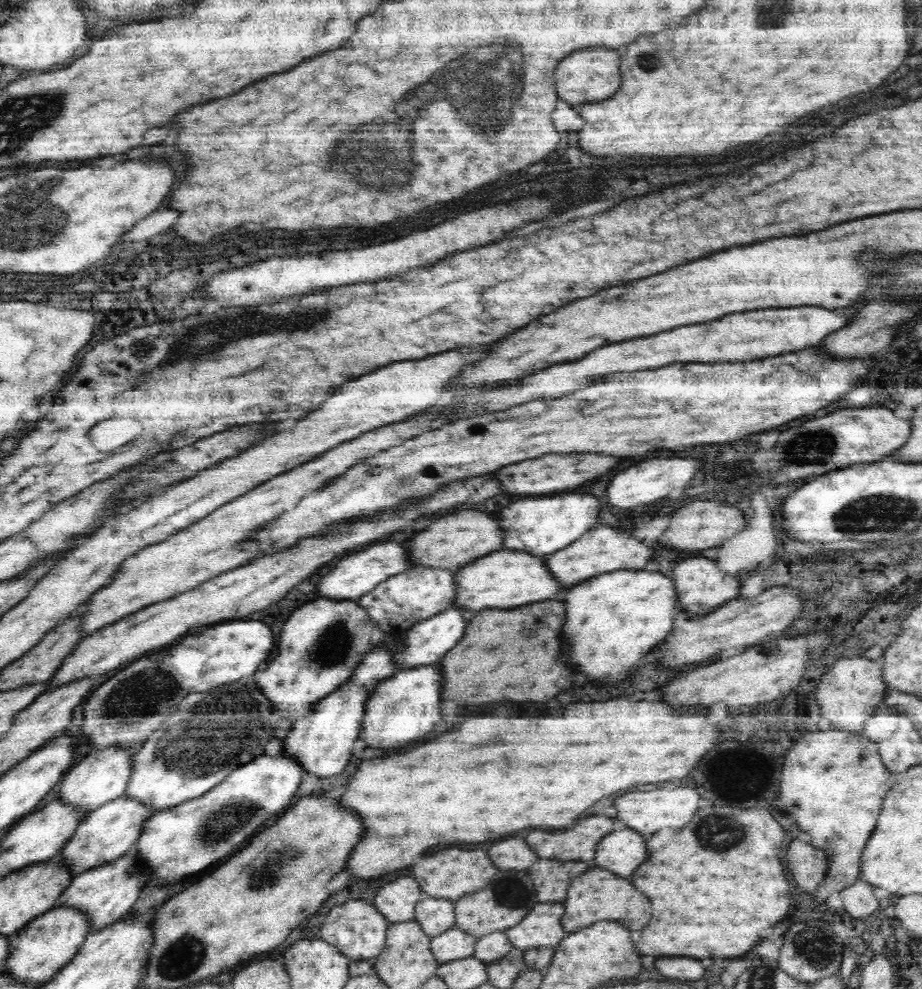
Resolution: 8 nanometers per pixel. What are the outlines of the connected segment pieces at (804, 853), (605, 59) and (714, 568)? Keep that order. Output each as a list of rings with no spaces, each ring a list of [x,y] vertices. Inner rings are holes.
[[[794,840],[788,846],[786,860],[798,886],[804,892],[814,894],[828,872],[829,862],[826,853],[806,842]]]
[[[590,48],[590,50],[574,52],[562,58],[562,62],[558,64],[554,72],[554,80],[556,80],[558,96],[566,100],[568,104],[582,104],[582,102],[596,102],[596,100],[610,98],[620,88],[618,84],[620,82],[620,54],[608,48],[600,48],[600,50]],[[558,84],[568,84],[568,86],[558,86]],[[572,84],[584,84],[584,86],[572,86]]]
[[[701,554],[692,555],[694,558],[688,558],[684,562],[680,562],[674,568],[674,586],[678,590],[678,610],[690,611],[694,615],[708,614],[718,606],[722,606],[731,598],[740,595],[740,586],[742,579],[728,575],[724,571],[720,571],[716,560],[704,558]]]

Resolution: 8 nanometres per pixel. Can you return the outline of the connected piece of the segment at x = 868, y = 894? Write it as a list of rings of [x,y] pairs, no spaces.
[[[858,878],[852,886],[839,892],[850,916],[865,919],[878,910],[880,900],[874,895],[874,889],[874,886]]]

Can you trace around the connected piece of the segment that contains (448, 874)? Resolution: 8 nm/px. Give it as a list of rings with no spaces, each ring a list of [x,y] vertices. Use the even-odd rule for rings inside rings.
[[[458,848],[438,852],[438,856],[420,858],[412,868],[412,876],[418,880],[422,892],[426,892],[428,897],[445,898],[453,901],[486,886],[496,876],[496,872],[498,872],[498,868],[490,862],[486,852],[482,852],[482,850],[458,850]]]

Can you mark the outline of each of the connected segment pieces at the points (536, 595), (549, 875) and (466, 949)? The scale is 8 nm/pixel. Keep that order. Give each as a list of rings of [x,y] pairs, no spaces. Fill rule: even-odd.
[[[502,549],[480,557],[456,570],[456,607],[468,612],[512,607],[560,598],[568,588],[558,585],[546,566],[546,556],[526,551]]]
[[[538,860],[530,866],[530,878],[536,886],[536,896],[544,903],[562,902],[566,898],[568,886],[574,876],[586,872],[590,862],[558,862],[558,860]]]
[[[454,926],[438,936],[430,937],[430,946],[435,959],[442,965],[461,958],[474,957],[477,940],[477,936]]]

